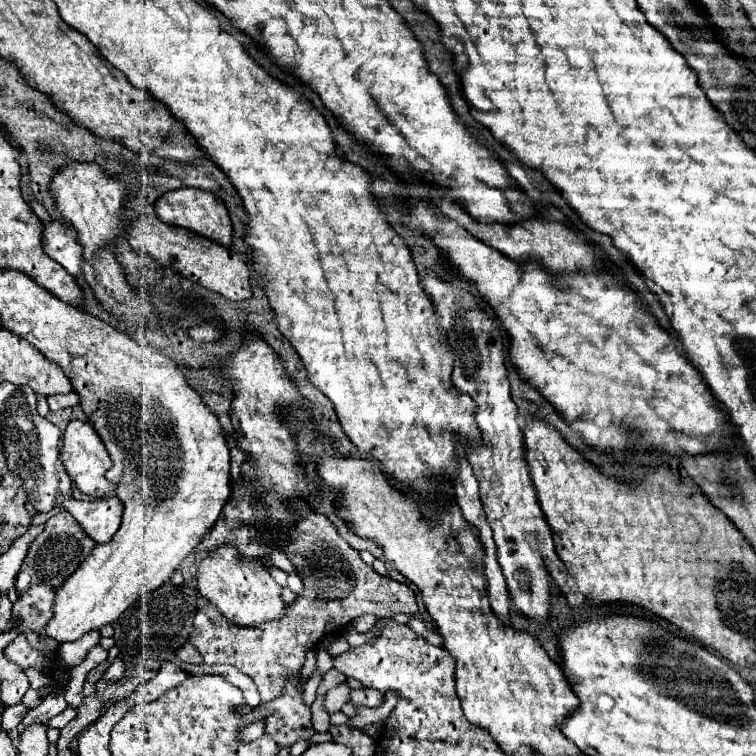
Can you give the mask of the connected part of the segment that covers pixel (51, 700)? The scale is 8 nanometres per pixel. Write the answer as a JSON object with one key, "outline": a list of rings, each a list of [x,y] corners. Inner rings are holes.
{"outline":[[[56,692],[56,694],[46,696],[46,698],[40,702],[40,706],[38,706],[38,708],[32,708],[32,710],[24,716],[22,724],[18,724],[18,734],[22,734],[28,726],[32,726],[32,724],[36,724],[36,722],[48,722],[52,716],[60,714],[66,706],[68,706],[68,704],[66,704],[62,692]]]}

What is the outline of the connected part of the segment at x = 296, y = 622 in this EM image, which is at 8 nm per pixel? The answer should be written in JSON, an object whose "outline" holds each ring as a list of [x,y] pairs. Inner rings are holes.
{"outline":[[[304,498],[284,500],[284,506],[296,516],[296,524],[286,530],[290,540],[282,552],[304,582],[302,594],[286,606],[284,618],[258,626],[232,624],[208,602],[196,612],[190,636],[190,642],[202,654],[204,664],[232,664],[248,674],[260,692],[262,704],[274,700],[282,692],[284,680],[304,666],[304,650],[314,648],[324,634],[340,634],[346,624],[362,614],[384,618],[398,612],[418,612],[414,590],[408,584],[380,576],[360,558],[360,552],[338,534],[336,526],[322,512],[310,508]]]}

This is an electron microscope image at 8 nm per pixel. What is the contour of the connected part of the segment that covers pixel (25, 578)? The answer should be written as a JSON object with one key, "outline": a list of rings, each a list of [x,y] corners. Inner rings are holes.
{"outline":[[[60,512],[56,516],[52,516],[46,524],[44,524],[44,532],[40,536],[36,536],[36,540],[32,542],[22,570],[16,578],[16,590],[28,590],[32,584],[38,582],[48,582],[52,586],[62,586],[62,582],[68,578],[80,564],[82,560],[92,552],[94,548],[94,540],[82,532],[82,526],[76,522],[76,518],[68,512]]]}

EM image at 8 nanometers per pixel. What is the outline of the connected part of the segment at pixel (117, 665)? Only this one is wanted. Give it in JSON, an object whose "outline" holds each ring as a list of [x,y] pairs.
{"outline":[[[119,654],[114,662],[110,665],[108,670],[103,675],[102,679],[107,682],[116,682],[122,678],[125,671],[125,663],[123,662],[122,655]]]}

